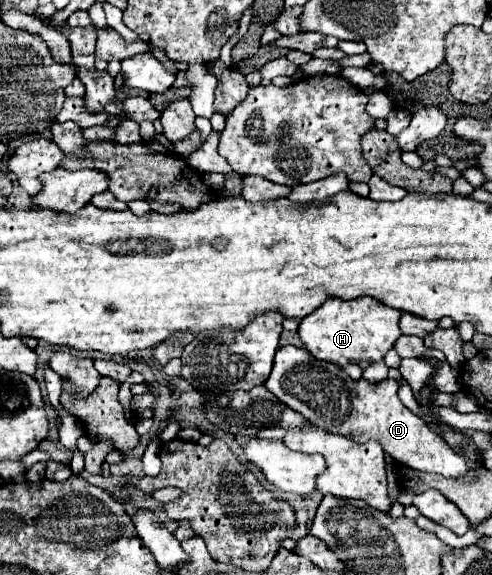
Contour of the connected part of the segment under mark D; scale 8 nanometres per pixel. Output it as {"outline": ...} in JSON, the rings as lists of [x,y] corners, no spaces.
{"outline":[[[287,344],[277,348],[273,370],[265,380],[265,388],[291,410],[309,418],[315,426],[321,426],[333,434],[355,438],[361,444],[375,438],[383,450],[403,466],[435,472],[447,478],[457,478],[467,472],[465,460],[457,456],[421,416],[403,406],[403,402],[397,398],[397,380],[387,378],[377,384],[371,384],[365,378],[351,380],[341,366],[315,360],[315,356],[311,356],[305,348]]]}

